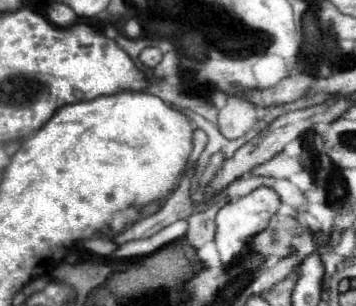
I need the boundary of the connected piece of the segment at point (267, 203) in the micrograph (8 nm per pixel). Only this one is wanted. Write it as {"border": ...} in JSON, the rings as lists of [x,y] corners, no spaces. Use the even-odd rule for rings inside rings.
{"border":[[[259,188],[235,202],[229,202],[227,206],[223,206],[217,214],[217,236],[215,236],[215,242],[217,242],[217,250],[219,250],[219,256],[221,256],[221,262],[225,266],[233,264],[235,258],[239,256],[241,252],[241,242],[243,238],[241,236],[255,236],[257,232],[265,230],[267,226],[267,220],[279,210],[279,198],[273,190],[269,188]]]}

